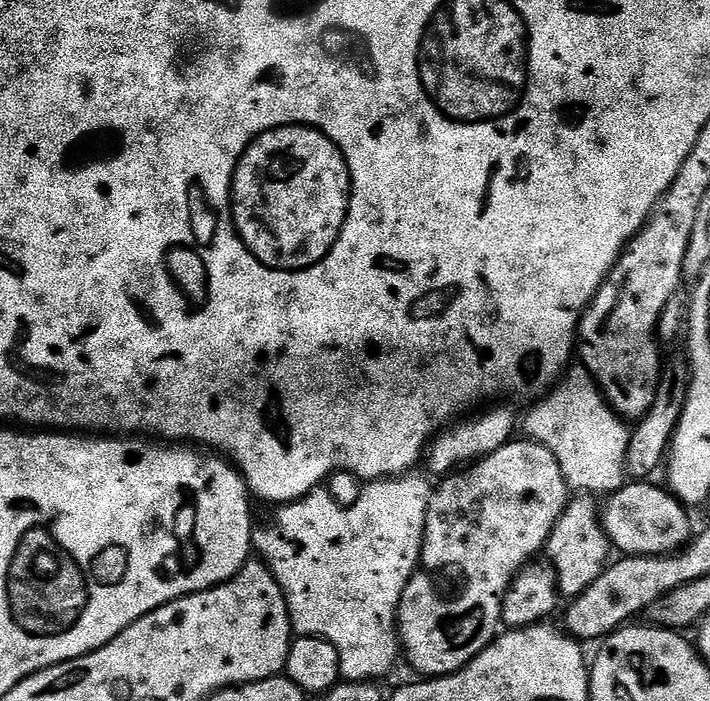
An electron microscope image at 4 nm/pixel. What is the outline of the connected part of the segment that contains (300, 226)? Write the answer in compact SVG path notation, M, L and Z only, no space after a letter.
M308 120L280 124L280 274L298 276L302 270L313 274L319 263L332 256L334 242L347 225L350 205L356 201L350 161L340 155L336 136Z

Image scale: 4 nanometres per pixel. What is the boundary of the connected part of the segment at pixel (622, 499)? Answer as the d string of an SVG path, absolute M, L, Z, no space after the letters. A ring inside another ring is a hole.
M628 482L623 488L611 493L608 501L602 504L604 532L608 535L608 543L624 556L666 556L675 554L685 548L694 538L692 520L688 517L689 509L681 504L667 487L652 484L656 482Z

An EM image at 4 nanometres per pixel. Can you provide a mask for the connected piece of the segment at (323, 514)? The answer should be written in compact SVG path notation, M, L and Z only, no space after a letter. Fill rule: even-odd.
M405 474L393 476L383 480L374 480L365 483L360 489L358 502L350 505L339 504L332 496L331 491L317 490L311 492L309 496L303 496L301 500L293 500L285 503L279 509L281 511L276 516L276 521L269 528L257 527L254 532L254 548L259 559L268 565L274 574L282 594L286 598L288 616L292 620L292 631L297 637L320 636L324 640L330 641L336 647L336 652L340 656L340 675L345 681L367 680L380 678L383 672L388 672L392 668L392 663L396 660L396 652L401 651L402 645L398 639L398 625L396 622L396 611L400 609L400 599L410 582L410 578L421 567L424 554L424 531L426 530L426 514L428 513L428 503L433 494L433 489L428 488L428 484L417 474Z

